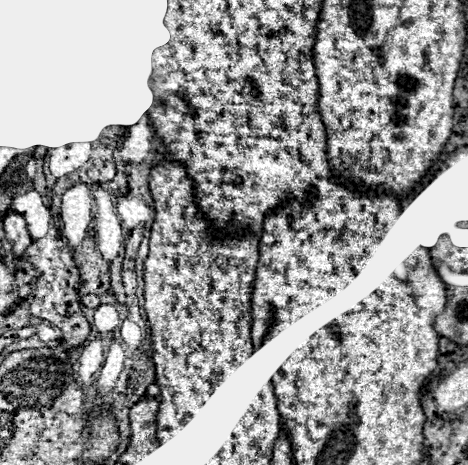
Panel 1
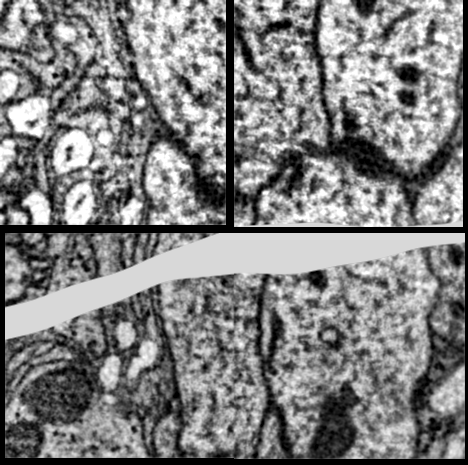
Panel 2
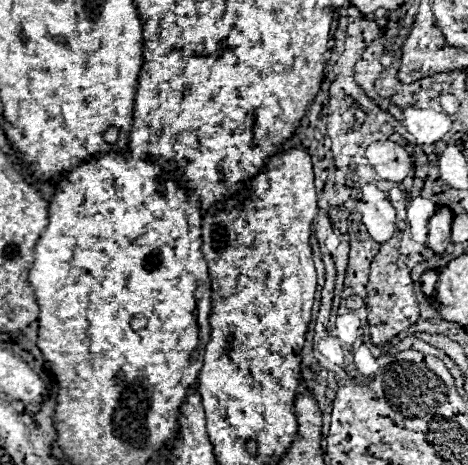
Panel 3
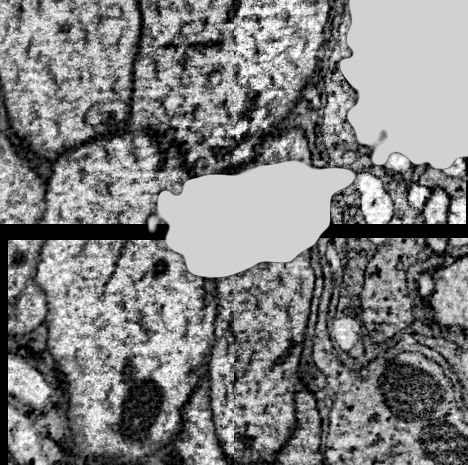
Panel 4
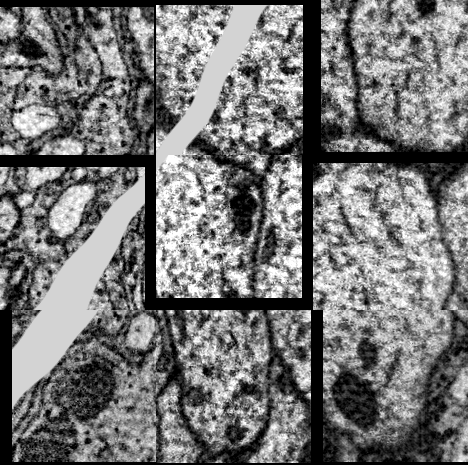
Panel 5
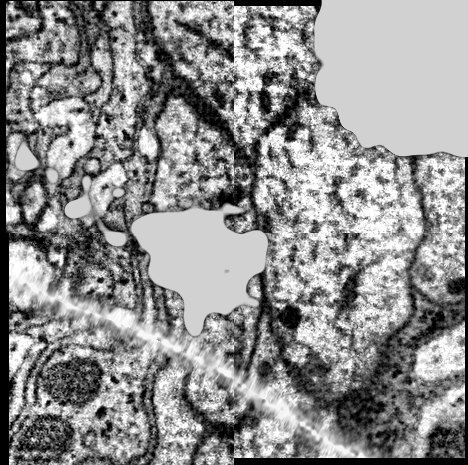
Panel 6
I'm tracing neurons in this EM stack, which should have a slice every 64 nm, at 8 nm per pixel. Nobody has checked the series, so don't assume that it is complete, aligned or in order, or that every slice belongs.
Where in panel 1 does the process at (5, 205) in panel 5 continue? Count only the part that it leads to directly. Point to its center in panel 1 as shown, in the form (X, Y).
(15, 227)

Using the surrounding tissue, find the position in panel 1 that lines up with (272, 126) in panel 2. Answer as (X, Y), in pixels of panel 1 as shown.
(274, 140)

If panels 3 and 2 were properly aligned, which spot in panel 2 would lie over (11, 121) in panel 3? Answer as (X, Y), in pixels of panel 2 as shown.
(448, 102)

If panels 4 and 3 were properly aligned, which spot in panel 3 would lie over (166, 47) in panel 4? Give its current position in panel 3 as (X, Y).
(167, 56)

